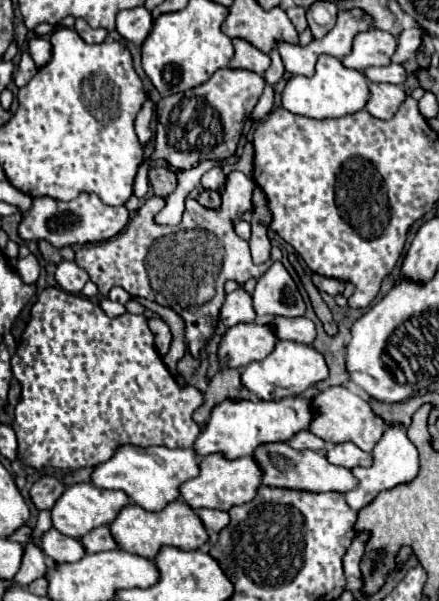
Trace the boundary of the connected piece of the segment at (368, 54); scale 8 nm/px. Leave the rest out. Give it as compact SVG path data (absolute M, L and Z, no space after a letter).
M371 27L367 31L357 33L357 37L353 39L351 53L345 55L341 63L357 71L363 71L371 65L377 65L377 67L389 65L391 55L395 53L395 47L397 47L397 39L391 33Z

